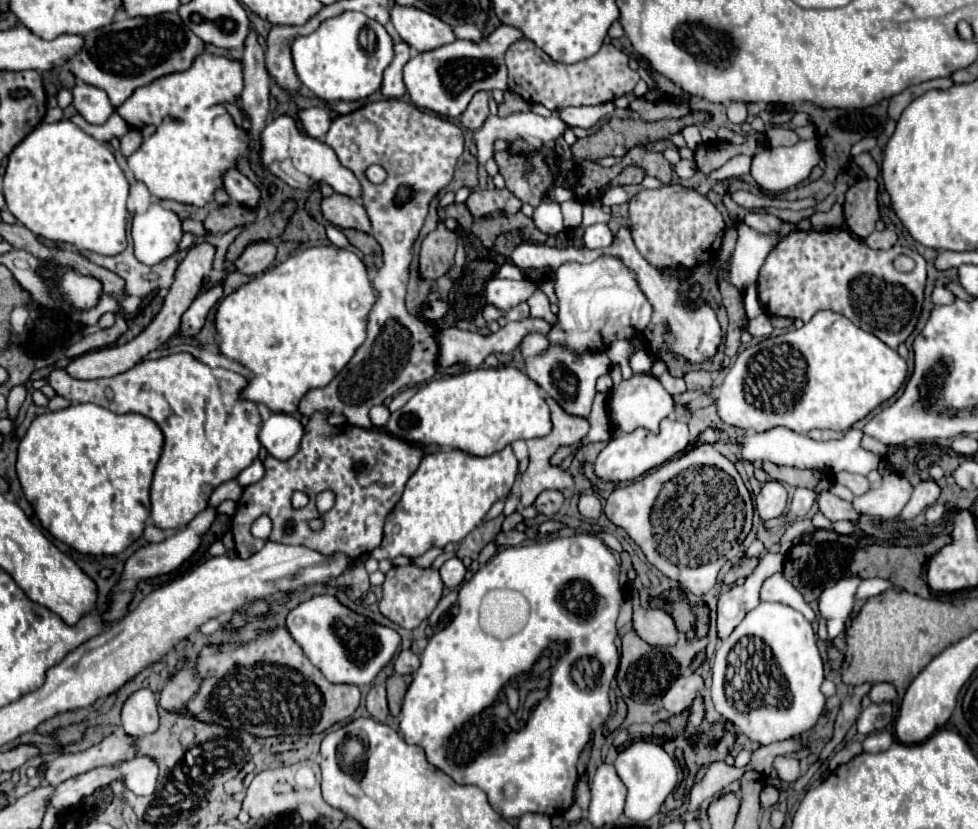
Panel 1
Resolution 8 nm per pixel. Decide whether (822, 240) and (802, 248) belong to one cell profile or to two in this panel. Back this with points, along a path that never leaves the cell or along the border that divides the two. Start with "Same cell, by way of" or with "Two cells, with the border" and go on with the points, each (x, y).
Same cell, by way of (812, 242)

